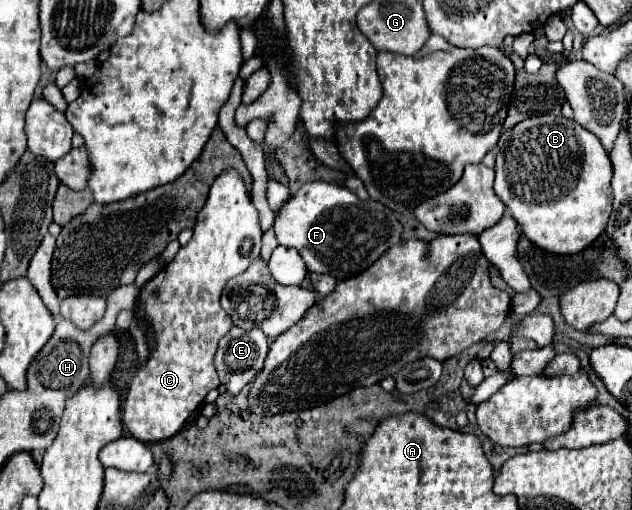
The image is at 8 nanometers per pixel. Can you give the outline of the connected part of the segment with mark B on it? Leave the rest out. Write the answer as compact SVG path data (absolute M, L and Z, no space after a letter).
M539 114L521 120L509 130L501 130L497 142L495 192L511 210L513 218L523 228L523 234L543 250L553 254L577 254L585 250L607 226L611 214L611 160L599 138L561 114Z

